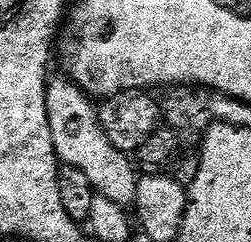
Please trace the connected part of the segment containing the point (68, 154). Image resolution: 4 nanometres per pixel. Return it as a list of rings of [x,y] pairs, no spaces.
[[[52,78],[47,85],[49,133],[53,133],[56,157],[64,167],[81,169],[81,173],[85,173],[85,177],[93,181],[96,192],[102,198],[113,201],[124,209],[130,208],[137,197],[137,185],[140,181],[132,156],[117,149],[117,145],[109,141],[92,96],[86,95],[73,80],[58,78]]]

